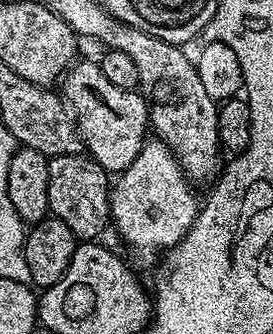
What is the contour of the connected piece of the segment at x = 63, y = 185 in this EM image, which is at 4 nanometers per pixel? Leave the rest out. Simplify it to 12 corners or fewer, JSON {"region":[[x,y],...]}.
{"region":[[82,152],[49,157],[48,206],[79,241],[111,223],[111,177]]}

